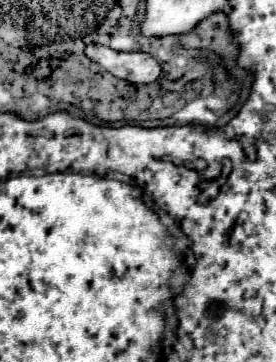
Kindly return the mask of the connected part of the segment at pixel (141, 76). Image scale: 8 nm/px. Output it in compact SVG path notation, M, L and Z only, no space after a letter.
M87 44L85 56L113 76L133 84L151 84L161 76L161 64L145 52L117 52L101 44Z

